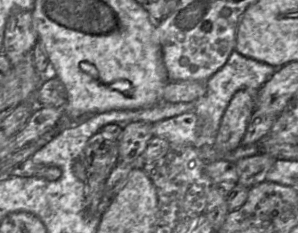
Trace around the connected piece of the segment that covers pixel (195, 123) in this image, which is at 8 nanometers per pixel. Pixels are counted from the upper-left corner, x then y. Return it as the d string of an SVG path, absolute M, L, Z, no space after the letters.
M194 110L153 123L152 132L154 136L159 136L168 140L170 144L189 144L201 147L206 143L212 142L210 140L203 140L199 135L199 121Z

